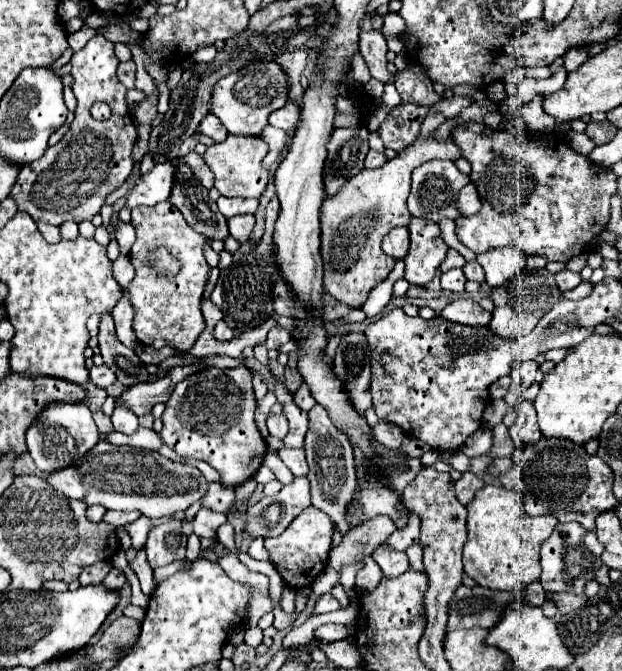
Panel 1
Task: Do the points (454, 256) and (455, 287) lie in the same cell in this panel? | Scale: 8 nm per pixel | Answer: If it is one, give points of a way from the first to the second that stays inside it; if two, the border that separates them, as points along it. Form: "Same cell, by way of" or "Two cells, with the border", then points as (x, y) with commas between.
Two cells, with the border (442, 273), (445, 273), (446, 271), (449, 271), (453, 268), (462, 269)

